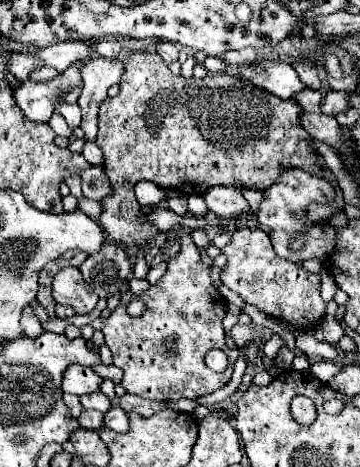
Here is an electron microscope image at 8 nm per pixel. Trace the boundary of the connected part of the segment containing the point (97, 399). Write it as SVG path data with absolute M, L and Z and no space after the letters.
M98 390L98 392L92 392L92 394L86 394L80 398L84 410L100 410L100 412L108 412L110 410L110 400Z

